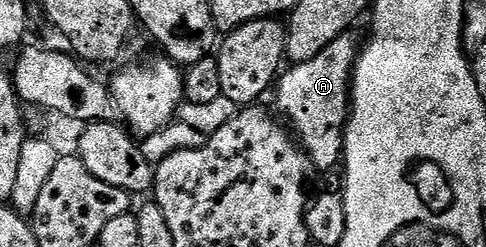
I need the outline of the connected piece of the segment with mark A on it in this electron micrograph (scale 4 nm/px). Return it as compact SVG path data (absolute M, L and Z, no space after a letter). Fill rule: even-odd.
M345 34L334 42L330 42L330 46L326 46L326 50L322 50L322 54L310 58L304 64L292 64L289 72L285 71L275 85L276 104L288 115L287 123L290 125L291 131L298 137L299 143L308 154L308 159L317 169L332 168L335 164L337 167L344 155L344 125L348 123L350 85L357 55L358 43L356 44L352 34Z

